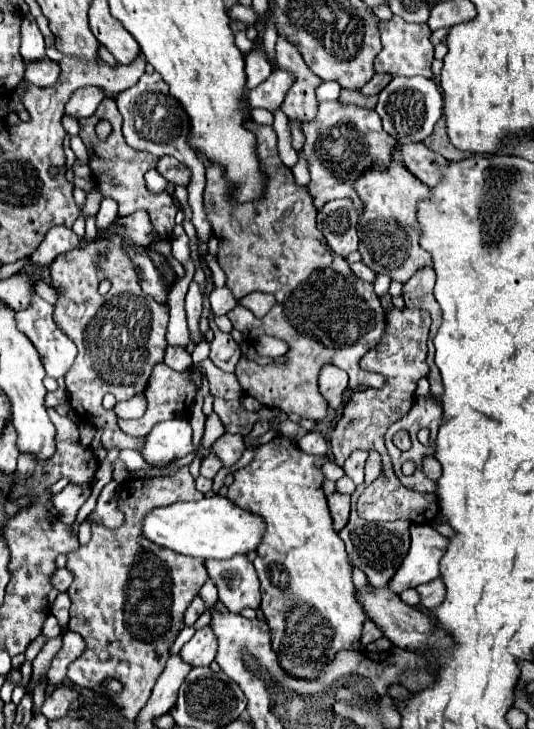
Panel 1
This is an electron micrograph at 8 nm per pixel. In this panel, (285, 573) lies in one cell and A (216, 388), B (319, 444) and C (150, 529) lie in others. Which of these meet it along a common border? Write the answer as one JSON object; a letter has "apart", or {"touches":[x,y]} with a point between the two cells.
{"A":"apart","B":{"touches":[308,452]},"C":{"touches":[253,514]}}

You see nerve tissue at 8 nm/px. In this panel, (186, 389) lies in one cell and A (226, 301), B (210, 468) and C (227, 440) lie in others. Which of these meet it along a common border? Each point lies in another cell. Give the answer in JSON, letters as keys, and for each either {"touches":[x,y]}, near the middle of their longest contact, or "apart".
{"A":"apart","B":"apart","C":"apart"}

